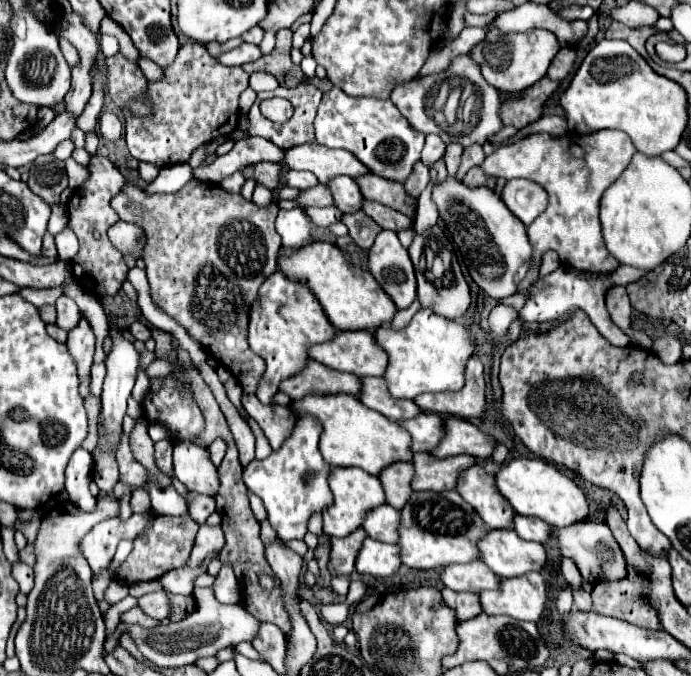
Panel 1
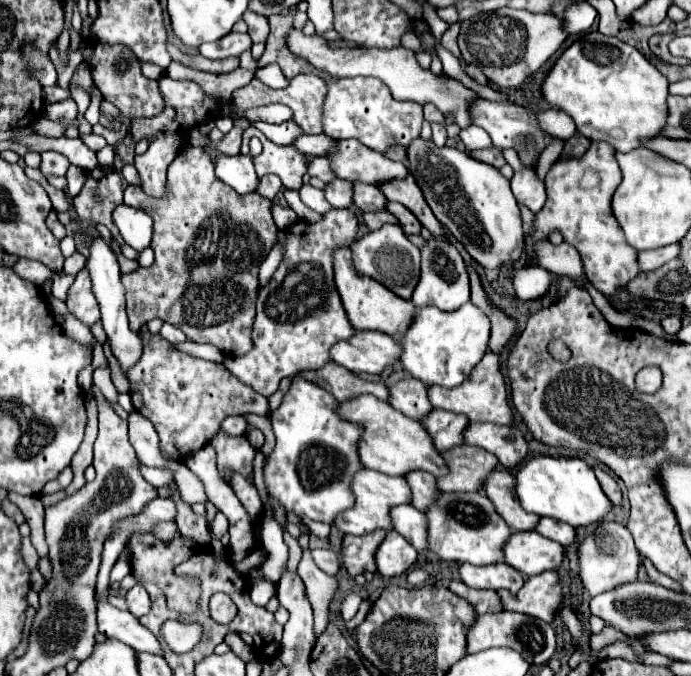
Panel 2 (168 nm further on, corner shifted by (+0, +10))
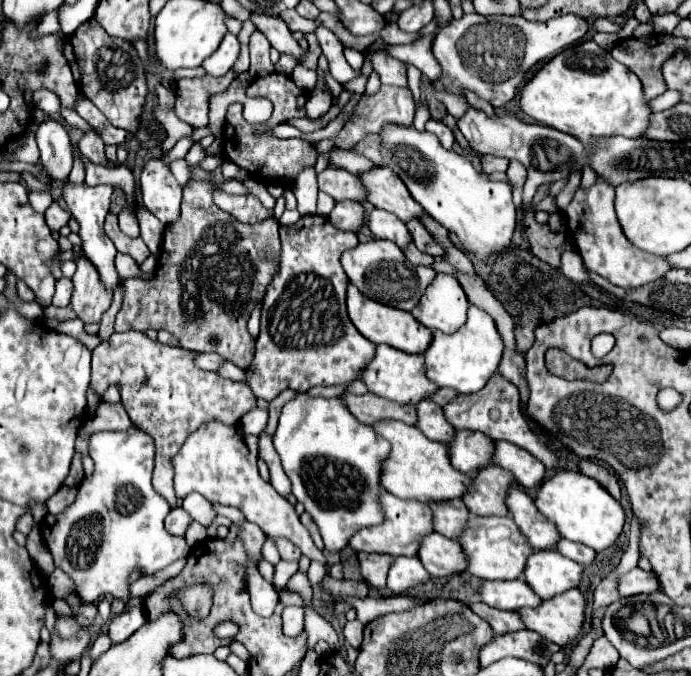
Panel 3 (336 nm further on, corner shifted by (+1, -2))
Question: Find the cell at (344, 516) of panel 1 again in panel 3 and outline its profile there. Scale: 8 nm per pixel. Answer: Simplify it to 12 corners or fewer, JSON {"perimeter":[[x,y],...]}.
{"perimeter":[[381,494],[385,522],[361,528],[357,552],[417,556],[431,508]]}

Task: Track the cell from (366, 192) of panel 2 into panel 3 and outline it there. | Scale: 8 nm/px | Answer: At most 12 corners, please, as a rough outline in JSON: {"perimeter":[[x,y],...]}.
{"perimeter":[[375,208],[367,226],[401,250],[413,242],[407,224]]}

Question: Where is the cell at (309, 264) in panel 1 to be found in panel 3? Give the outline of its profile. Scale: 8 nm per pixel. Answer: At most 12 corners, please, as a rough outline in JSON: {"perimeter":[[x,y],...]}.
{"perimeter":[[353,284],[347,310],[375,344],[423,354],[433,332],[409,312],[361,296]]}

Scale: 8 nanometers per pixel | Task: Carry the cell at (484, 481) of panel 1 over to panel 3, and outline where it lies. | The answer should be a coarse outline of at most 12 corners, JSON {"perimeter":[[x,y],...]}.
{"perimeter":[[509,490],[507,508],[535,550],[551,550],[559,530],[539,516],[533,498]]}

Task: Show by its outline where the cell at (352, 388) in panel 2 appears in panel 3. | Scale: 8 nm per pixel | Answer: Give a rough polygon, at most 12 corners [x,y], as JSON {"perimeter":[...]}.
{"perimeter":[[371,392],[343,394],[351,414],[373,426],[401,420],[415,426],[415,406],[395,404]]}

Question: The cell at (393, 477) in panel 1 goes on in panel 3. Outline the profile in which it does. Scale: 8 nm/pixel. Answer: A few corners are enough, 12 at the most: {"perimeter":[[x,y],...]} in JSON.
{"perimeter":[[463,500],[429,504],[435,532],[457,540],[471,518]]}

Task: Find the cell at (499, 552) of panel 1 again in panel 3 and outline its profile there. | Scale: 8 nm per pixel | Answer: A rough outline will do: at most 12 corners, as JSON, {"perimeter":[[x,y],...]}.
{"perimeter":[[553,550],[527,560],[541,600],[577,588],[583,566]]}

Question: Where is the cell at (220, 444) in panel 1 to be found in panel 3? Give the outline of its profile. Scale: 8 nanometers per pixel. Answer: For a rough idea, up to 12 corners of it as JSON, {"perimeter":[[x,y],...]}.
{"perimeter":[[253,408],[243,416],[245,434],[261,434],[267,426],[269,412]]}

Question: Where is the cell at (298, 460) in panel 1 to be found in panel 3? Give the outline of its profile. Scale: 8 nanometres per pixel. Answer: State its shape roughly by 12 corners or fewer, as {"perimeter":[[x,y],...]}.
{"perimeter":[[297,394],[273,444],[329,552],[383,522],[391,452],[343,398]]}

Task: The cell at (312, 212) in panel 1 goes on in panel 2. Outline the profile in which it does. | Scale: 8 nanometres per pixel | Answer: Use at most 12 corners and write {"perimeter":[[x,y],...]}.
{"perimeter":[[310,184],[300,188],[300,198],[314,212],[332,210],[324,192]]}

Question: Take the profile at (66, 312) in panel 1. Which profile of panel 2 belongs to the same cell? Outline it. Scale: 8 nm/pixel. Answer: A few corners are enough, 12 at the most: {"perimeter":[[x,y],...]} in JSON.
{"perimeter":[[54,276],[52,296],[66,300],[74,276]]}

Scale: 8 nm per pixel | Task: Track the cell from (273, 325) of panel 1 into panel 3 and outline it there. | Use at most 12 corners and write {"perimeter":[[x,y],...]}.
{"perimeter":[[325,216],[281,226],[247,384],[345,386],[377,348],[349,320]]}

